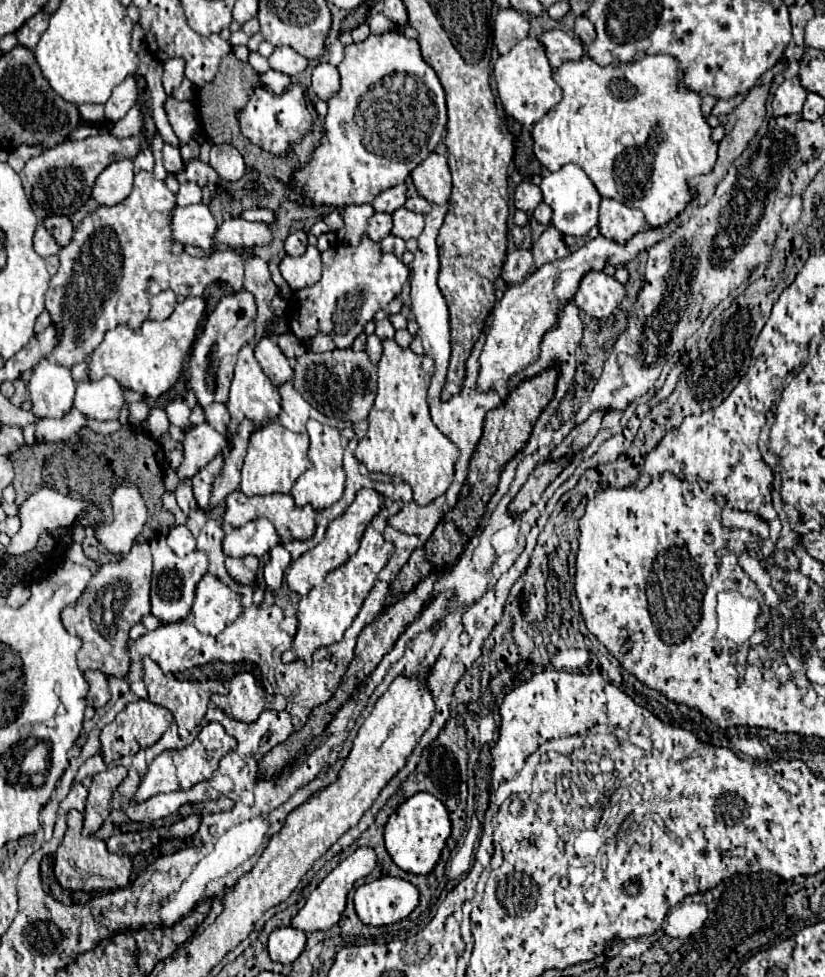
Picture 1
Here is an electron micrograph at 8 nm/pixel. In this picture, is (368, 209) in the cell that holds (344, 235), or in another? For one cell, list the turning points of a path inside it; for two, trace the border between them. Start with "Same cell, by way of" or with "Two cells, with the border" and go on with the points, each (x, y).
Same cell, by way of (359, 218)

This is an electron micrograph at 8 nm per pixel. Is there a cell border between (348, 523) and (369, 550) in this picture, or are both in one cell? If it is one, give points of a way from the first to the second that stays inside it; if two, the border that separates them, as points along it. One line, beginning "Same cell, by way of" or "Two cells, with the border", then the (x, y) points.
Two cells, with the border (324, 581), (332, 570), (342, 566), (342, 564), (345, 564), (356, 554), (368, 524), (372, 522), (374, 516), (378, 514), (384, 505)

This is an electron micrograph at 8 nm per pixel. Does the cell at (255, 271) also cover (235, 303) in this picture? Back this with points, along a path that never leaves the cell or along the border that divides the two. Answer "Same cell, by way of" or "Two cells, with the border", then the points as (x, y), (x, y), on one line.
Two cells, with the border (243, 289), (249, 290), (254, 295), (256, 301), (257, 330), (255, 333), (254, 342)

